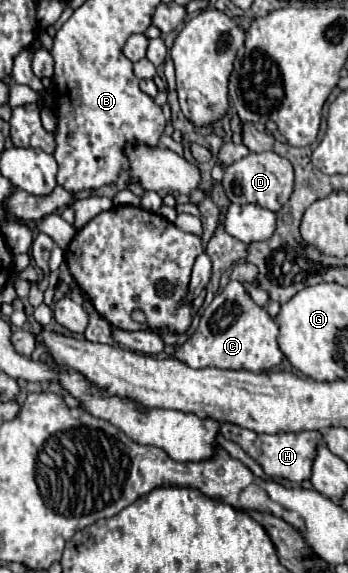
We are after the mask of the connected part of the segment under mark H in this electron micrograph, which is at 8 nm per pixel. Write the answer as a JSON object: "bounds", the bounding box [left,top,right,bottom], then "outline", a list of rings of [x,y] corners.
{"bounds":[221,424,321,484],"outline":[[[221,424],[221,434],[239,444],[261,468],[265,474],[273,478],[285,478],[293,484],[301,484],[311,476],[311,464],[315,458],[317,444],[321,442],[319,432],[285,432],[285,434],[257,434],[253,430],[235,426],[235,424]]]}

